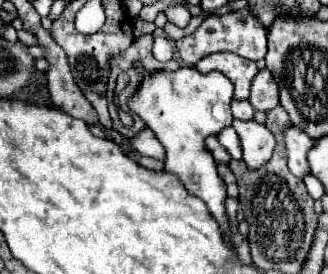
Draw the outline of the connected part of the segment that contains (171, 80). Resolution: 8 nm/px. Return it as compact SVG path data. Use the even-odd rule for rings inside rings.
M182 66L174 72L158 70L154 74L144 74L144 80L140 82L138 90L128 100L128 106L146 122L146 126L152 128L154 136L164 146L164 170L174 174L192 196L204 200L208 212L220 226L224 242L232 246L232 234L226 214L226 184L218 174L210 150L206 148L208 136L218 136L226 126L232 124L230 102L232 82L228 82L228 78L222 72L214 70L202 74L196 68Z

